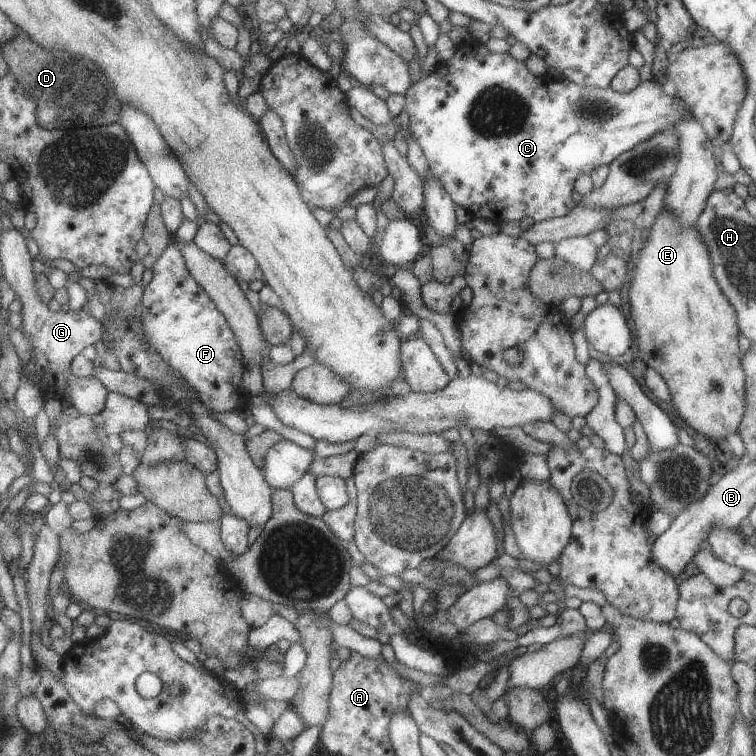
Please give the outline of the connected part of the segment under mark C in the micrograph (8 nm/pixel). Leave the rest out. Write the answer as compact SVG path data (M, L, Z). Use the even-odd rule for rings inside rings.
M470 39L459 44L455 56L451 60L443 62L437 68L437 72L430 73L427 77L412 84L406 94L406 110L409 112L411 134L421 146L431 174L441 180L452 199L465 209L472 219L487 219L499 226L502 222L509 222L509 220L517 222L525 217L538 223L567 215L569 210L576 205L571 200L571 192L573 192L573 182L578 176L581 174L589 175L594 168L609 165L618 154L647 140L653 133L671 130L671 127L674 127L688 114L686 104L676 95L665 94L661 85L652 78L640 82L630 92L622 93L614 91L610 86L597 88L578 85L565 78L560 80L550 78L547 75L532 74L523 62L512 58L507 51L504 53L491 52L485 44Z

